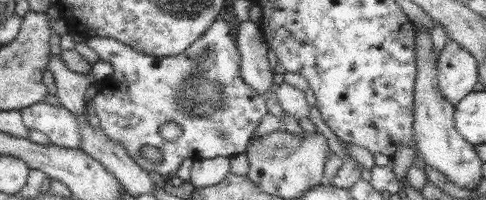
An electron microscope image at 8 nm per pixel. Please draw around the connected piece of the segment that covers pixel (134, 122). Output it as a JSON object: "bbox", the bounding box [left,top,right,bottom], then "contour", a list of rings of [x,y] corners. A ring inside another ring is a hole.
{"bbox":[85,24,267,179],"contour":[[[215,24],[207,29],[201,38],[194,40],[182,54],[177,56],[149,56],[135,51],[122,41],[107,37],[85,39],[86,45],[95,52],[98,60],[109,62],[113,73],[102,82],[102,87],[90,99],[93,114],[98,118],[98,126],[106,135],[120,144],[130,157],[145,171],[157,172],[164,179],[172,176],[185,158],[191,160],[230,157],[246,150],[247,143],[254,136],[254,130],[261,118],[267,114],[263,96],[252,89],[242,79],[241,57],[235,50],[235,42],[229,34],[227,24]],[[163,122],[173,122],[181,127],[181,136],[175,142],[163,142],[157,128]],[[142,146],[152,146],[160,150],[161,160],[152,163],[143,158]]]}

